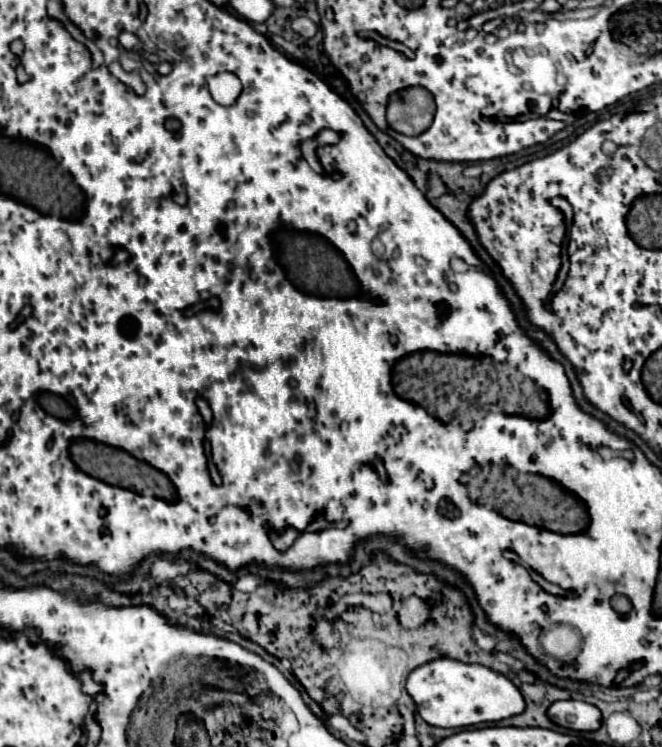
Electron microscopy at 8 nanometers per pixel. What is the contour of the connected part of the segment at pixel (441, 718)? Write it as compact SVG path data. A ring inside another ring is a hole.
M436 659L426 667L418 667L410 673L406 681L406 691L414 699L420 717L434 727L464 727L500 721L524 711L524 699L516 685L500 673L484 665L468 667L466 663L454 659Z

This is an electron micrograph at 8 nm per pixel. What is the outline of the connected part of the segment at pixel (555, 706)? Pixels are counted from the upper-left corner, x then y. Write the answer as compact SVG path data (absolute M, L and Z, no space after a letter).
M554 701L546 715L556 725L574 731L596 731L602 725L600 709L586 701Z

